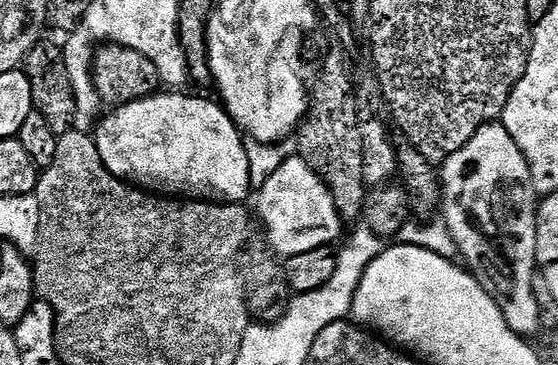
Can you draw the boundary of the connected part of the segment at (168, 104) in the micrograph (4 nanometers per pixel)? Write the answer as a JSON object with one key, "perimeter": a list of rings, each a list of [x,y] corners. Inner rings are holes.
{"perimeter":[[[156,93],[141,100],[135,100],[131,104],[125,104],[123,107],[114,108],[110,113],[104,114],[98,120],[97,126],[93,131],[95,148],[97,153],[101,153],[101,161],[105,161],[105,169],[113,173],[121,180],[124,180],[136,187],[141,187],[145,191],[158,193],[164,197],[182,197],[184,199],[193,199],[196,201],[206,201],[208,203],[243,203],[246,195],[253,191],[251,181],[251,170],[249,169],[249,157],[247,156],[247,144],[244,136],[238,127],[232,121],[230,115],[218,102],[210,103],[207,99],[194,99],[191,95],[163,95]]]}

